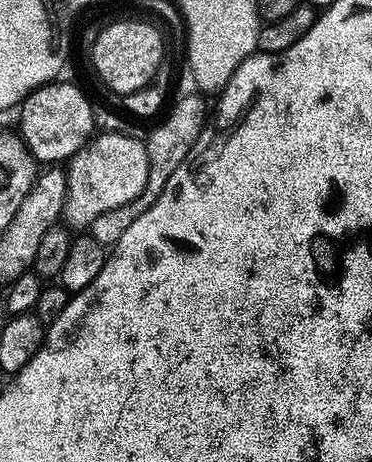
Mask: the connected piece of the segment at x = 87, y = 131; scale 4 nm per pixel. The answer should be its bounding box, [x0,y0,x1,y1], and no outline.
[18,82,95,166]

